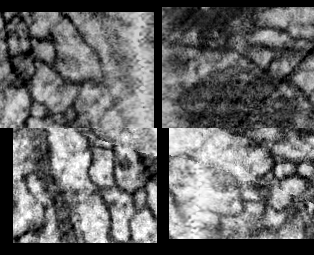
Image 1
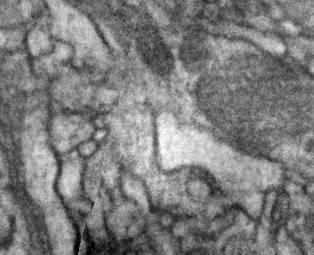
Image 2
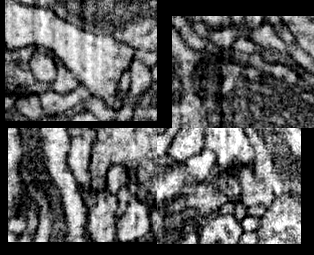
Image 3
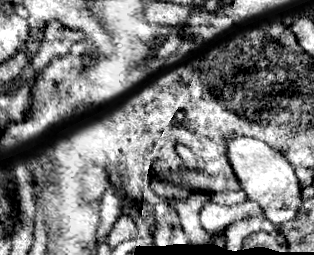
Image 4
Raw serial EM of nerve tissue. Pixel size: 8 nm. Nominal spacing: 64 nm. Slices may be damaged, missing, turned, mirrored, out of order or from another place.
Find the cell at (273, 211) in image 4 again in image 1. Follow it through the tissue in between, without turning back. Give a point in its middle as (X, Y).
(230, 164)

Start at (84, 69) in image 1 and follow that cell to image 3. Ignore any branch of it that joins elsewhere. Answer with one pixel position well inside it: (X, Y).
(224, 133)

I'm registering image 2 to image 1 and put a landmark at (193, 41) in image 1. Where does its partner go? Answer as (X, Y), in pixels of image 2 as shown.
(209, 33)

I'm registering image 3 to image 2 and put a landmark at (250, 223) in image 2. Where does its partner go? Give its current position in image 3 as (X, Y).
(94, 102)

